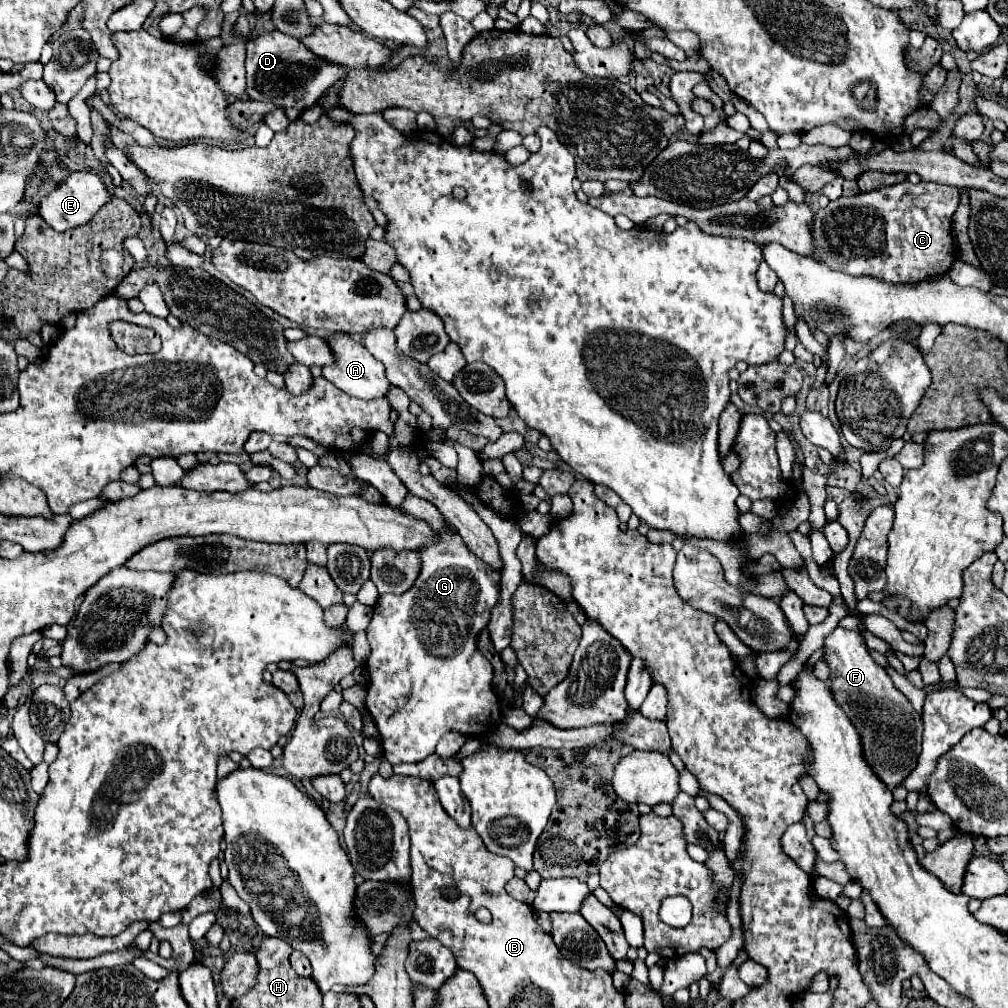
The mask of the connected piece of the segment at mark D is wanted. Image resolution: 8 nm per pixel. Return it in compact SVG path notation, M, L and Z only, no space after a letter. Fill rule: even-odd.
M277 30L259 34L247 40L247 96L257 102L271 102L291 118L291 122L305 110L311 108L321 94L333 86L345 72L345 68L329 64L309 52L299 40L285 36Z

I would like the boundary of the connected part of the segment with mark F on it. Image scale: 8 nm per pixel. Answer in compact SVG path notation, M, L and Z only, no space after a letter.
M837 626L823 640L823 660L829 666L829 688L835 702L839 702L843 712L859 730L867 764L877 778L893 790L917 766L923 732L921 716L913 710L905 694L893 686L889 674L871 658L859 630L845 630Z

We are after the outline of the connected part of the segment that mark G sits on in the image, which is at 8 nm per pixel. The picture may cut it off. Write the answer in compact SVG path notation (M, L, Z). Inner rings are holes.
M409 494L401 504L401 510L431 522L441 540L419 550L423 568L411 590L401 596L379 596L377 604L373 606L371 624L367 628L371 654L365 664L369 672L365 706L375 720L379 734L383 736L385 758L391 764L419 762L427 758L435 752L435 746L445 732L455 730L467 736L485 734L493 732L499 726L499 720L502 720L500 699L492 683L493 666L477 650L477 636L487 626L491 610L499 598L501 576L495 574L487 564L479 562L479 558L467 550L463 538L459 538L459 534L447 526L431 502Z

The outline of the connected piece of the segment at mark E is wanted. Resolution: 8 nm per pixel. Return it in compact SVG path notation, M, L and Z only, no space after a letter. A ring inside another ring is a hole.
M73 172L67 180L63 180L59 186L55 186L47 196L41 198L39 204L39 216L57 232L65 232L77 226L87 224L95 212L111 198L101 178L93 172Z

